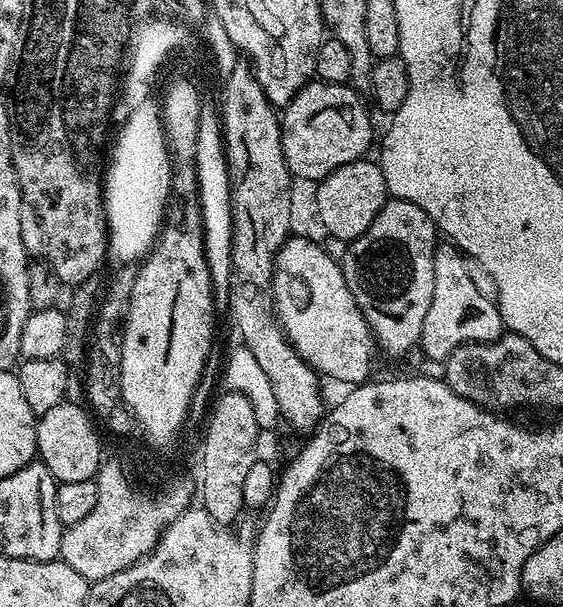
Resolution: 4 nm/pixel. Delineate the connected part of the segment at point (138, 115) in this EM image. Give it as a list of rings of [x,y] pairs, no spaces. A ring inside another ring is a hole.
[[[141,97],[137,108],[119,127],[115,138],[116,147],[113,150],[111,147],[104,179],[104,212],[108,219],[107,257],[124,264],[136,264],[156,245],[170,206],[168,194],[170,198],[174,190],[172,160],[168,156],[168,141],[164,138],[161,107]]]

